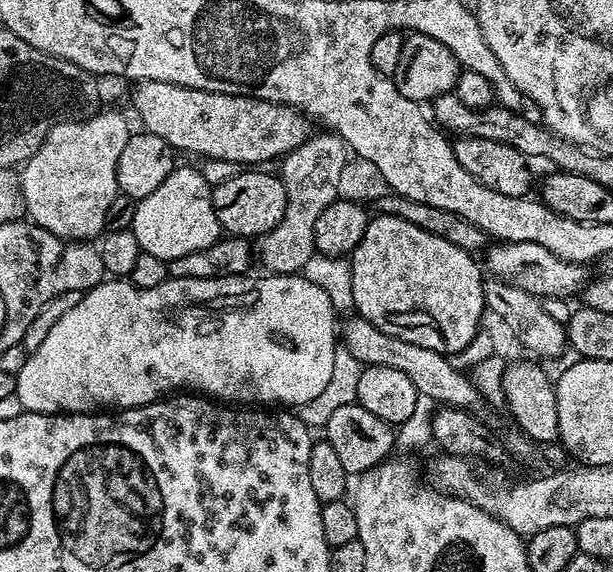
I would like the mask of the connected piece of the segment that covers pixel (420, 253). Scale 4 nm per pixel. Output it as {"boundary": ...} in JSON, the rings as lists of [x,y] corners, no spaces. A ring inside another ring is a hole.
{"boundary":[[[378,213],[376,216],[370,217],[367,228],[363,232],[363,240],[359,240],[359,244],[354,248],[351,255],[351,292],[355,296],[356,313],[367,319],[371,324],[375,324],[375,328],[379,328],[379,332],[387,332],[387,336],[399,336],[399,340],[419,344],[419,348],[431,348],[431,352],[439,352],[446,356],[457,354],[460,350],[467,348],[471,344],[471,340],[475,339],[478,331],[483,326],[481,317],[486,317],[487,314],[485,297],[483,296],[483,288],[485,287],[483,270],[478,259],[476,262],[473,258],[476,257],[470,251],[459,248],[455,244],[450,244],[448,240],[443,240],[440,236],[435,236],[423,228],[417,228],[415,224],[411,224],[399,216]]]}

